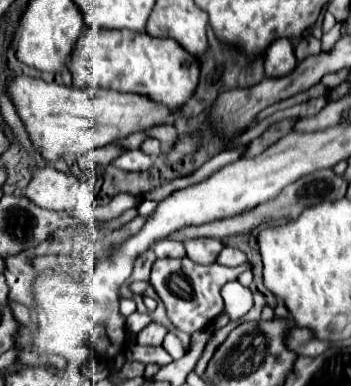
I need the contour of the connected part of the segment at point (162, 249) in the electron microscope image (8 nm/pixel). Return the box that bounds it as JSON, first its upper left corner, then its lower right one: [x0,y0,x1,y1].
[152,239,186,257]

